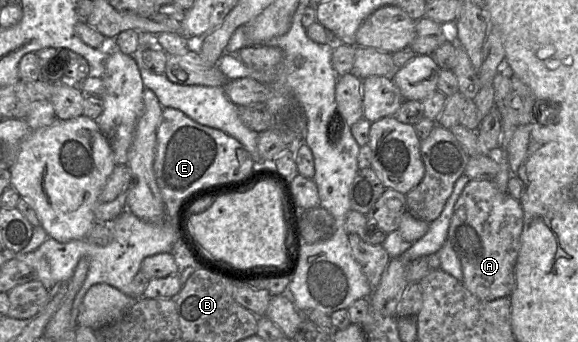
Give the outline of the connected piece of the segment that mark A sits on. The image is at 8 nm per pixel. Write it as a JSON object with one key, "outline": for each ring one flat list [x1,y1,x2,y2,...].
{"outline":[[470,180,457,199,448,229,447,240,457,254,463,272,462,284,475,297,484,301,509,297,515,286,515,267,520,249,524,214,518,200,498,189,491,180]]}

